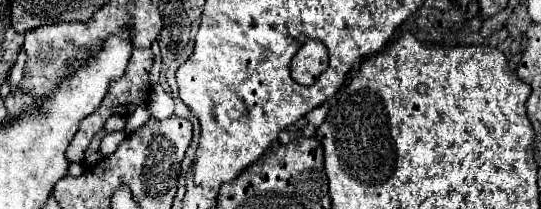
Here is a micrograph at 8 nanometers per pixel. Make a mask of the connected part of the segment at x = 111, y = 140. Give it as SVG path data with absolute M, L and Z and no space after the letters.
M122 130L122 132L114 132L114 134L106 134L106 136L102 138L102 142L100 142L100 152L102 152L104 156L112 156L112 154L116 152L118 144L120 144L124 138L126 138L124 130Z

